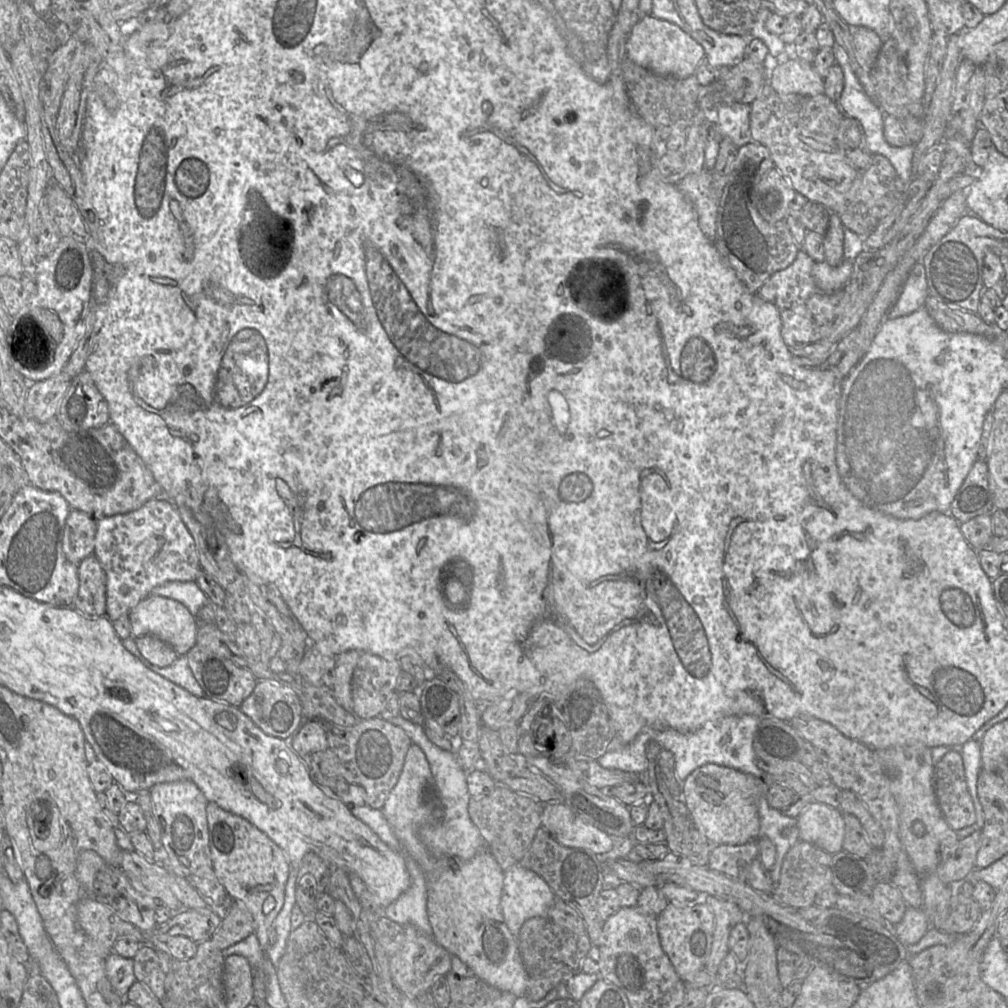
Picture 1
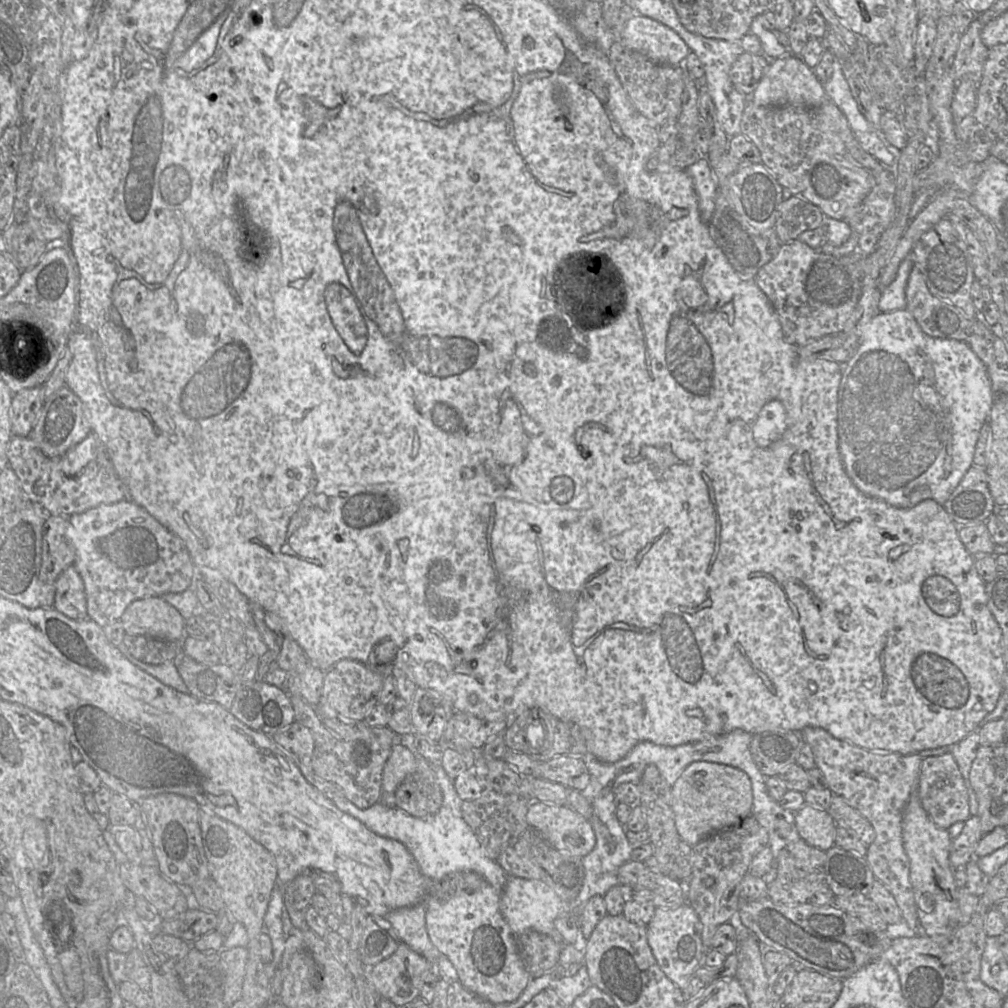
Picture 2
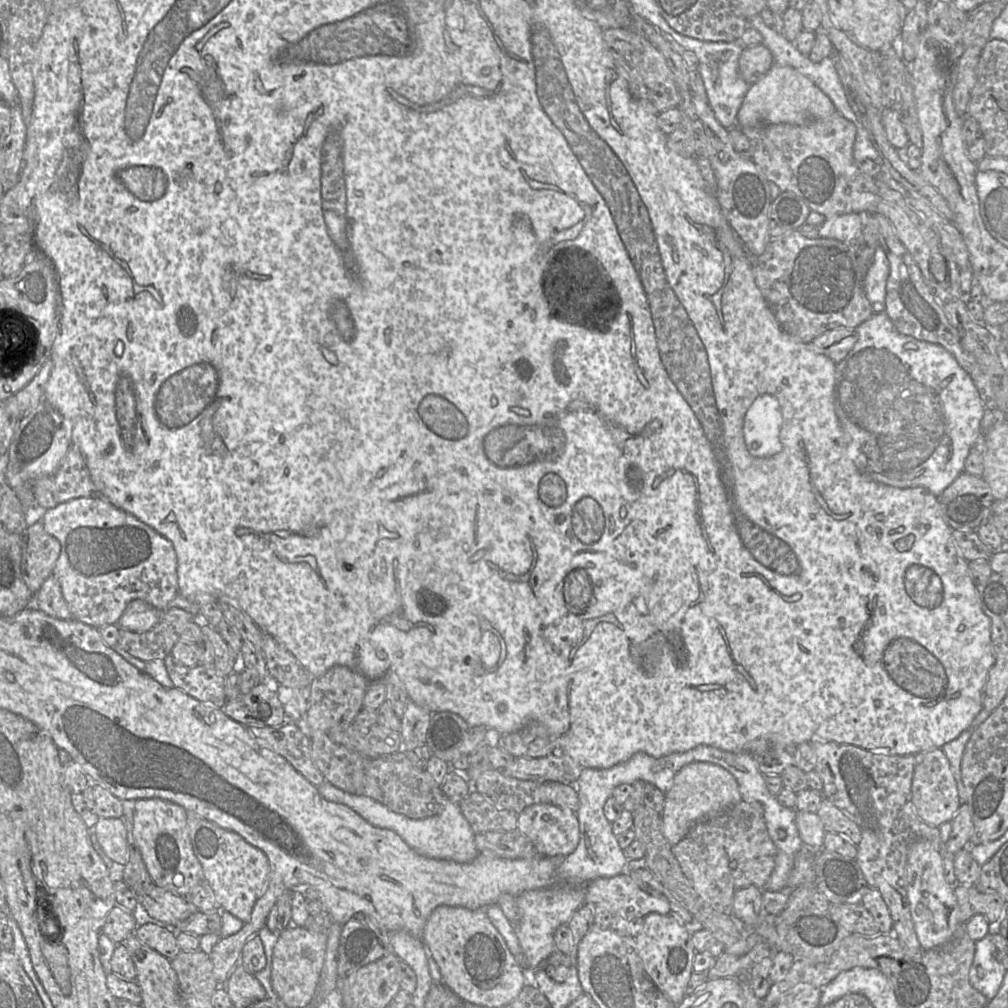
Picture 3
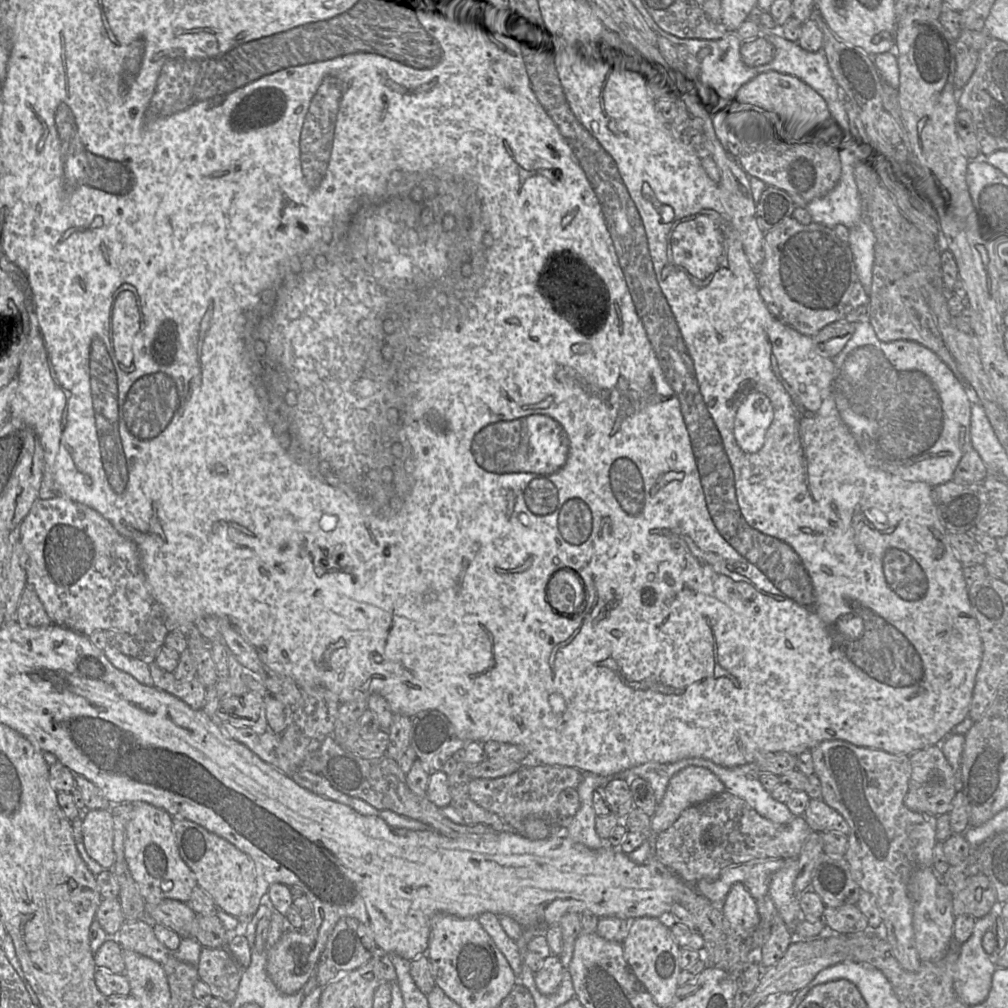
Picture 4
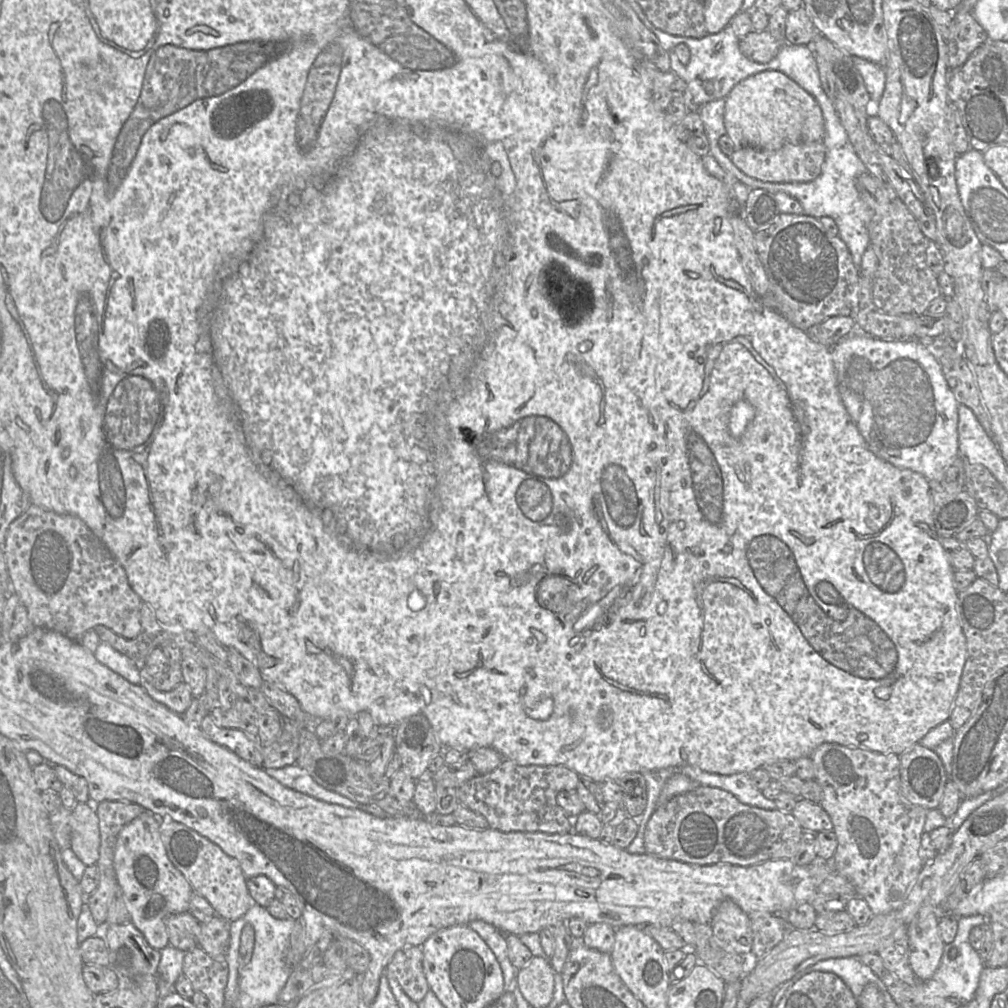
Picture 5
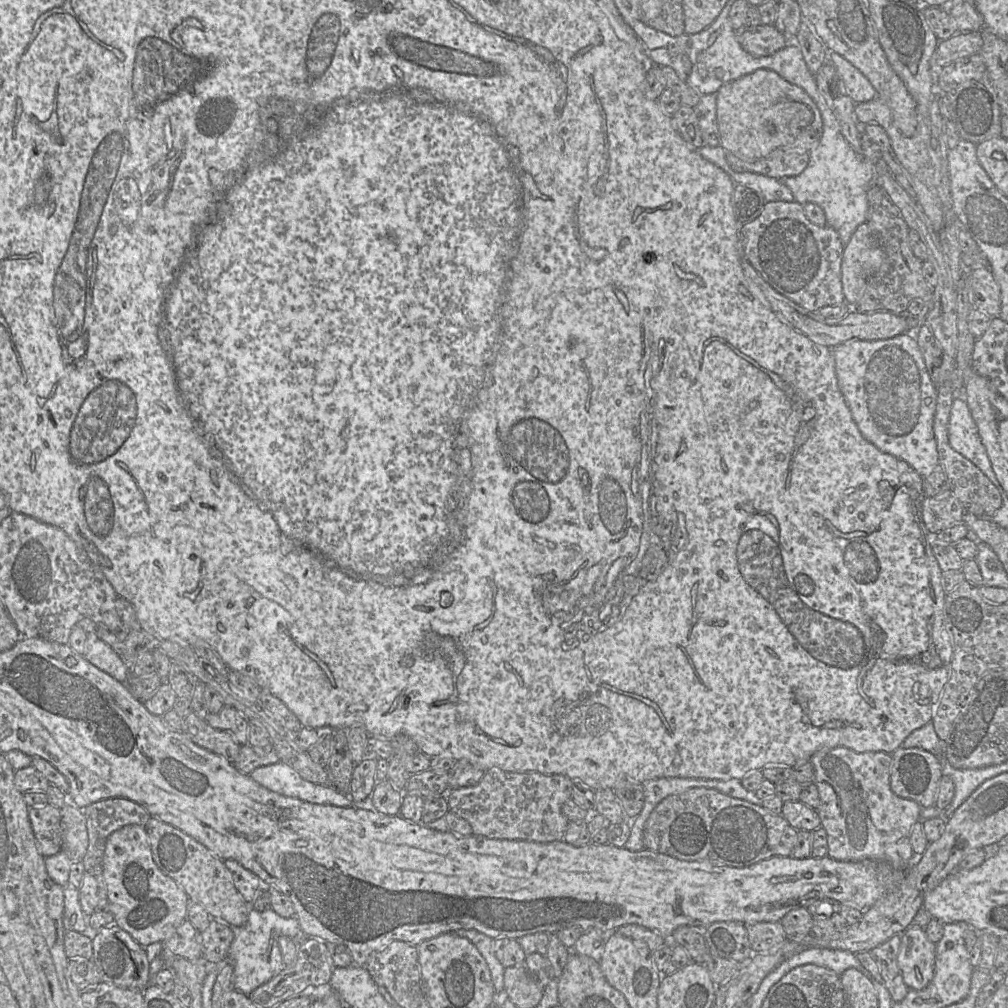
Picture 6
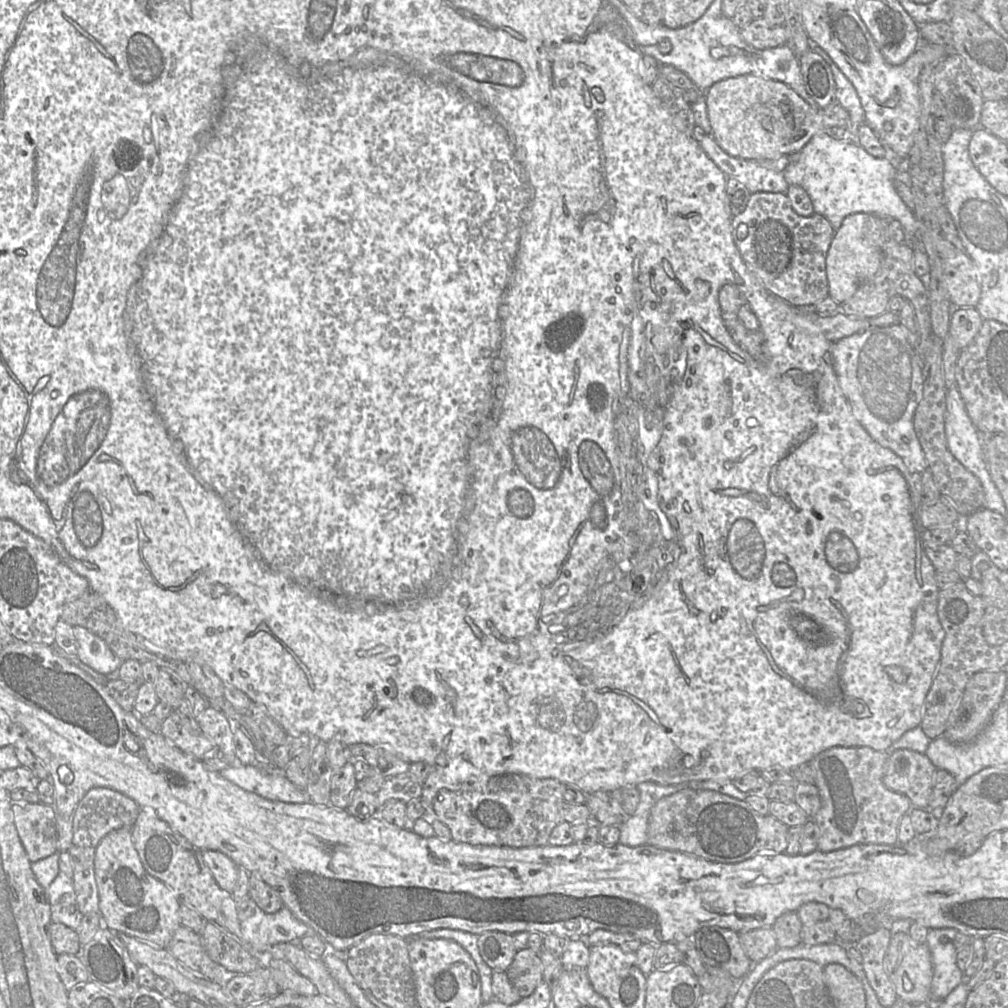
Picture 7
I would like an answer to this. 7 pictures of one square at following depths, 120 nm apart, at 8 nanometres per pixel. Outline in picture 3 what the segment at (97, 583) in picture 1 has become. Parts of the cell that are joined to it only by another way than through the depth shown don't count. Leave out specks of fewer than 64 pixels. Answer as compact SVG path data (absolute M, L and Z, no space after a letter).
M52 575L34 594L33 606L45 614L57 619L72 619L58 580Z

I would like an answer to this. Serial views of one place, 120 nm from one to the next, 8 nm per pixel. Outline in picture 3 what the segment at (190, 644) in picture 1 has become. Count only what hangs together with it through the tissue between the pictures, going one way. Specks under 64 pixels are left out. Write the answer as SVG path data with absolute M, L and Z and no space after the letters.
M134 600L128 604L117 625L134 632L147 632L157 625L162 612L143 600Z

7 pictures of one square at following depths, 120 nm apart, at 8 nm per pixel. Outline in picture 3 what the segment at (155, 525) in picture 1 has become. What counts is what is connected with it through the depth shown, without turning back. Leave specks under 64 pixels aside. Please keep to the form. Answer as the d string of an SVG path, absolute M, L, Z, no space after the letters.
M79 497L61 503L47 509L42 523L46 532L54 536L61 545L52 576L61 586L72 619L101 629L106 625L117 624L128 604L134 600L143 600L164 610L178 595L178 563L173 544L155 529L104 497Z

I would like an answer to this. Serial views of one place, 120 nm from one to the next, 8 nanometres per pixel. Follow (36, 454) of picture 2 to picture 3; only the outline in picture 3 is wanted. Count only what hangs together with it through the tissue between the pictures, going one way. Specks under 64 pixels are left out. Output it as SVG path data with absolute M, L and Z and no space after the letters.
M73 444L56 470L32 484L39 505L50 509L79 497L97 495L84 455Z

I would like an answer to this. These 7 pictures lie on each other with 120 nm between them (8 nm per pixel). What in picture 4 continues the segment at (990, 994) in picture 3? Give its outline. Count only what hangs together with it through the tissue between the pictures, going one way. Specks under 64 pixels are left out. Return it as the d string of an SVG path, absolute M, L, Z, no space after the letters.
M996 912L976 919L970 938L961 944L955 967L954 990L957 997L972 1007L984 1002L991 990L995 961L982 947L983 935L991 930Z

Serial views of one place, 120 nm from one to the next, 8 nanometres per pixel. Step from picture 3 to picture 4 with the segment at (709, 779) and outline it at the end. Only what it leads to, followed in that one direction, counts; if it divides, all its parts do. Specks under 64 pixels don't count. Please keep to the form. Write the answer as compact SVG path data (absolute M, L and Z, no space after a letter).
M689 766L679 771L670 779L663 799L651 816L652 835L669 828L686 808L724 791L722 781L706 768Z

